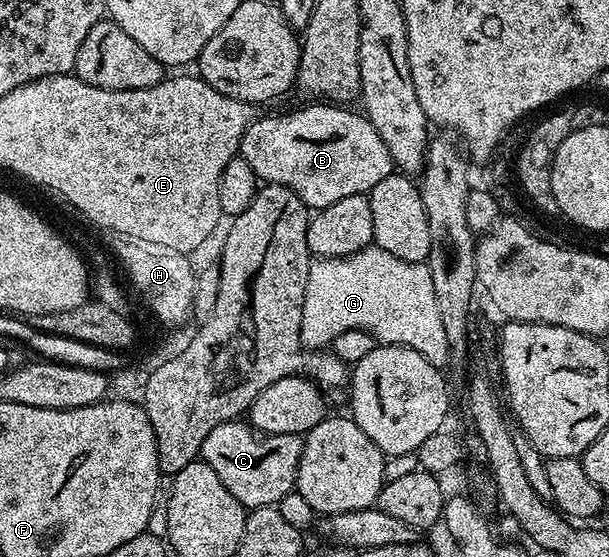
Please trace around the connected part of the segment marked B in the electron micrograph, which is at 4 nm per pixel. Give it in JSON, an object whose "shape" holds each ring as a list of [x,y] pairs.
{"shape":[[[310,102],[307,108],[298,108],[283,116],[259,115],[246,128],[240,154],[248,166],[256,170],[259,181],[292,190],[310,210],[332,206],[332,202],[340,202],[340,198],[348,198],[352,194],[368,194],[376,182],[384,182],[384,178],[395,175],[396,167],[372,122],[361,111],[350,110],[334,102]]]}

